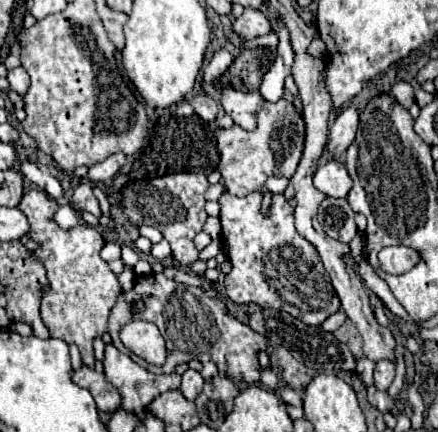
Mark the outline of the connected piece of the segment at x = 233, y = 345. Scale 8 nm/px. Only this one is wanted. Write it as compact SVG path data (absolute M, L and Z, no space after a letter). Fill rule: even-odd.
M143 275L137 277L135 287L131 291L123 291L109 315L109 335L113 339L113 345L129 355L133 361L137 361L141 367L145 367L147 371L155 373L155 375L167 375L173 373L177 365L181 363L189 363L193 359L207 363L213 359L213 363L217 365L219 373L233 379L233 381L241 381L247 385L255 385L259 383L259 353L267 349L267 341L265 337L261 337L257 331L249 329L245 323L241 323L239 319L235 319L233 315L229 315L225 311L225 303L219 299L219 307L213 299L209 299L205 295L203 289L199 287L187 287L181 283L175 283L173 279L167 279L165 275ZM135 299L143 299L145 301L145 311L141 313L131 313L129 305ZM131 319L141 319L141 321L151 321L159 327L165 343L167 343L167 363L163 367L153 367L147 365L147 361L143 361L141 357L133 355L119 339L119 331L123 325L127 325Z

